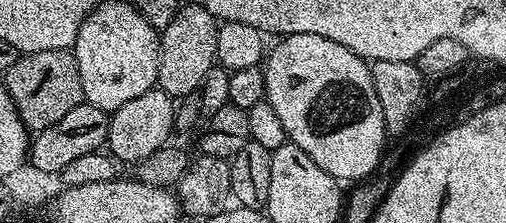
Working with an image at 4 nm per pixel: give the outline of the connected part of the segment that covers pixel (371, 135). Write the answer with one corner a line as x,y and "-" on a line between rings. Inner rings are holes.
291,33
280,38
277,46
268,50
263,61
265,71
265,100
275,107
283,123
286,138
297,145
327,175
336,177
338,182
357,183
368,178
373,168
381,161
387,134
383,123
383,107
379,107
379,95
375,95
375,83
371,83
370,62
355,55
343,43
323,39
323,35

